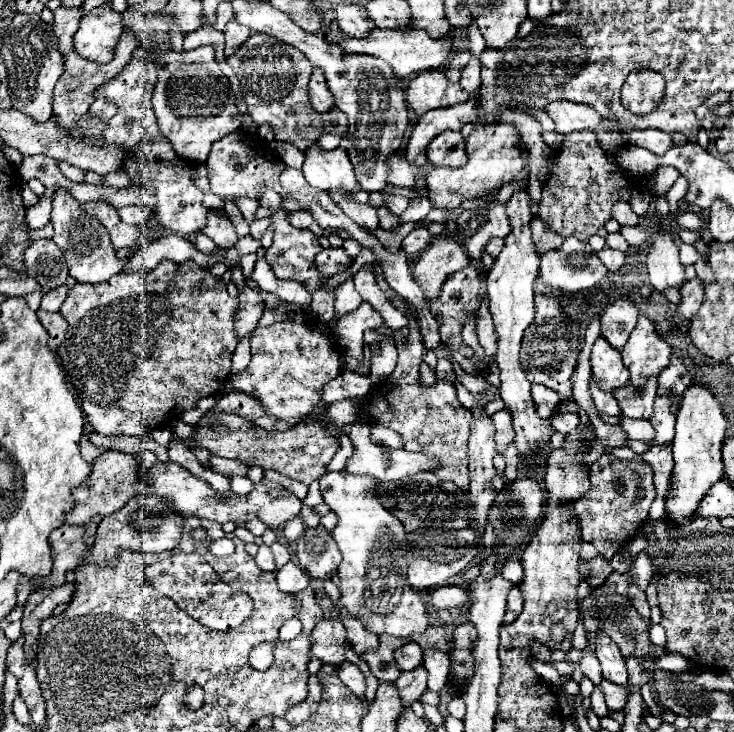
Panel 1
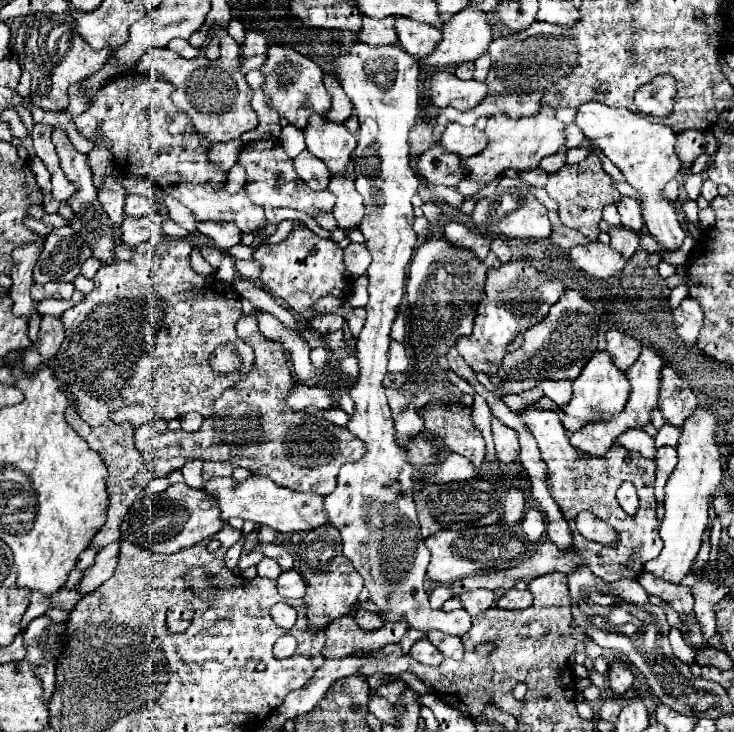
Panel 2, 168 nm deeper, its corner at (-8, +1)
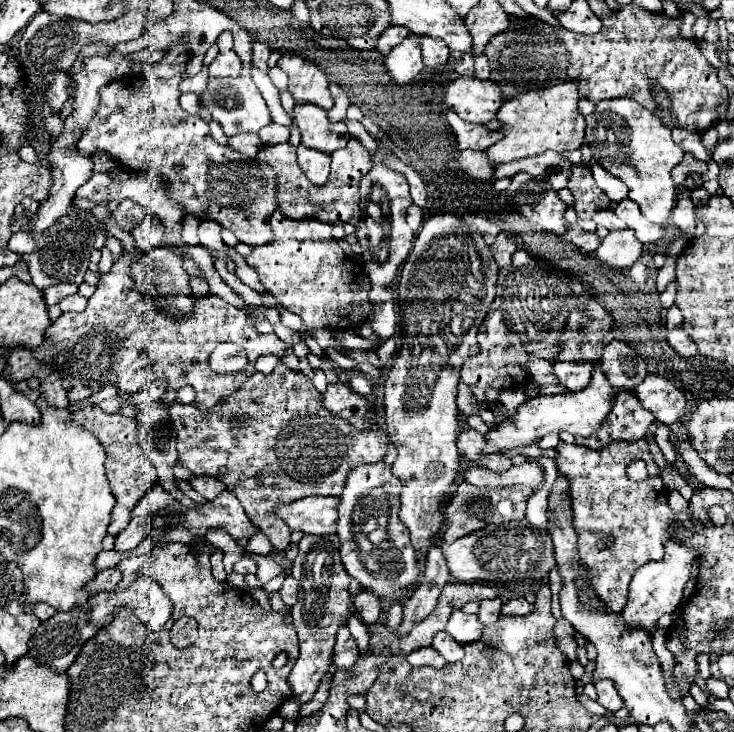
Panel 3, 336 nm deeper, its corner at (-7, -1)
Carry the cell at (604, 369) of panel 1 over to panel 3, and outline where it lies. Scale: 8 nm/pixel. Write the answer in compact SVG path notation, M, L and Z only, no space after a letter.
M593 363L593 373L589 385L579 393L565 393L565 395L549 395L549 397L535 397L523 403L517 413L503 425L499 425L495 431L489 431L487 445L483 453L503 453L513 447L533 445L537 435L543 437L551 431L569 431L575 437L589 437L603 425L607 415L611 413L611 403L615 401L615 391L609 385L605 373L599 369L599 363Z

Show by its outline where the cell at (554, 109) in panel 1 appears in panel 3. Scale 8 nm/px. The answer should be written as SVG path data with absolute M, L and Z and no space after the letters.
M627 97L599 101L595 111L587 115L585 121L585 141L593 151L593 159L629 187L629 199L639 205L647 221L669 227L671 211L677 205L677 191L671 181L671 171L685 155L681 147L673 143L671 129L667 129L651 111Z

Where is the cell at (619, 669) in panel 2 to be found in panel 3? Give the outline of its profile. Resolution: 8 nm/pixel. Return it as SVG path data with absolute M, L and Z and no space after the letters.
M599 681L595 683L595 689L597 689L597 701L611 713L615 713L617 709L623 707L623 701L615 689L615 683L613 681Z

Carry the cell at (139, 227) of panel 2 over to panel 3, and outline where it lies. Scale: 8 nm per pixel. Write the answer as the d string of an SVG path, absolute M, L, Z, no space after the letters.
M147 215L143 219L143 223L137 225L131 231L131 235L135 239L135 245L141 251L153 251L155 247L159 247L161 245L161 239L163 239L163 233L165 233L165 227L159 221L159 217L155 217L155 215Z

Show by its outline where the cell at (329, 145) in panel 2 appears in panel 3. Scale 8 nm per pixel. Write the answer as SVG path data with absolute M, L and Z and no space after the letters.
M297 105L293 109L295 123L301 129L301 145L309 149L319 149L323 153L333 153L345 147L351 139L345 123L331 123L327 111L317 105Z

